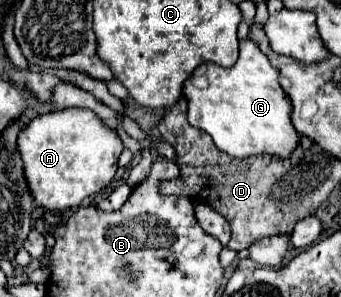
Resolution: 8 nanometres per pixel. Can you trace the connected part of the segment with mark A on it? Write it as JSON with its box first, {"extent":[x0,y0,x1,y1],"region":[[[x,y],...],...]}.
{"extent":[17,108,123,212],"region":[[[65,108],[35,116],[19,134],[17,146],[35,204],[51,212],[77,208],[85,198],[109,186],[123,152],[119,134],[85,108]]]}

